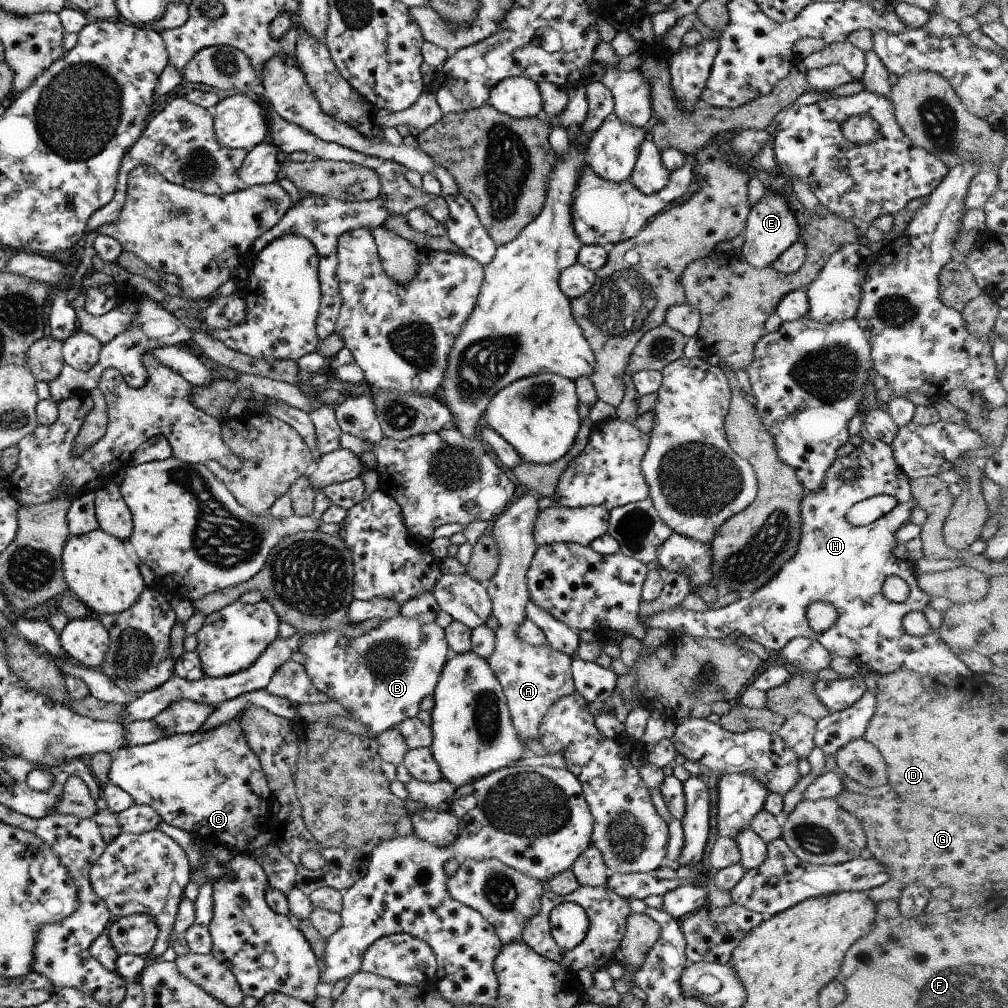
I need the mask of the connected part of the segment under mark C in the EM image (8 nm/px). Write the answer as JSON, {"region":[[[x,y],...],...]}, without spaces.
{"region":[[[238,716],[207,731],[198,730],[192,734],[174,734],[172,736],[162,737],[147,745],[136,745],[133,747],[124,746],[113,754],[109,779],[110,782],[118,785],[122,790],[125,790],[130,794],[136,805],[151,806],[162,817],[162,821],[167,822],[172,826],[177,826],[179,829],[185,830],[196,837],[200,837],[205,844],[208,844],[208,846],[212,846],[213,844],[228,844],[227,847],[230,848],[234,854],[247,852],[247,844],[257,834],[263,833],[264,831],[274,831],[276,829],[276,820],[270,814],[270,806],[274,794],[272,794],[269,789],[258,755],[254,754],[254,751],[250,748],[250,745],[244,736],[243,728],[241,727]]]}

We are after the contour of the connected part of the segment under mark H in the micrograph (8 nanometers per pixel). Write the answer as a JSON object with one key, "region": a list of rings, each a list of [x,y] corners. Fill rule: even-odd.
{"region":[[[864,438],[863,443],[854,447],[850,454],[835,458],[826,471],[821,489],[814,492],[807,491],[802,497],[800,505],[801,537],[796,552],[765,585],[751,595],[741,596],[737,602],[719,609],[700,612],[678,607],[674,610],[662,611],[649,619],[639,616],[641,625],[644,625],[646,630],[650,627],[667,630],[670,635],[685,634],[712,639],[726,639],[738,630],[771,652],[780,651],[793,638],[806,637],[816,639],[828,649],[832,656],[857,661],[858,664],[869,664],[871,672],[880,672],[881,675],[889,675],[899,670],[909,670],[930,677],[948,675],[952,679],[970,678],[973,672],[960,660],[960,657],[946,646],[938,634],[931,633],[924,637],[915,637],[909,635],[903,627],[903,618],[906,613],[923,611],[932,601],[928,593],[918,586],[915,563],[910,558],[907,543],[898,542],[895,535],[901,526],[909,522],[912,509],[917,506],[916,499],[911,493],[909,479],[909,476],[900,470],[893,455],[893,448],[889,444],[875,438]],[[844,469],[856,469],[857,474],[850,481],[846,481],[841,476]],[[876,495],[893,496],[896,500],[893,509],[882,518],[866,526],[850,524],[846,518],[847,512],[855,504]],[[889,576],[899,576],[908,583],[909,595],[903,603],[890,602],[882,594],[882,583]],[[818,601],[830,602],[838,612],[836,622],[821,633],[814,632],[806,618],[808,606]]]}

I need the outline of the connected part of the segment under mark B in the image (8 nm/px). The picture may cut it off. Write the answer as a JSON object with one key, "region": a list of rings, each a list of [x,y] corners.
{"region":[[[398,615],[361,637],[347,637],[334,631],[307,634],[301,640],[300,652],[306,656],[305,669],[314,686],[331,700],[337,701],[352,717],[367,726],[368,737],[376,738],[403,720],[418,716],[424,697],[433,694],[441,670],[451,657],[445,630],[435,622],[421,623]]]}

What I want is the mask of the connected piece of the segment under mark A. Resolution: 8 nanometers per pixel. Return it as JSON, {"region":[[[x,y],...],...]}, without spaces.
{"region":[[[531,492],[530,495],[510,503],[508,509],[499,514],[488,529],[499,550],[499,565],[494,576],[486,582],[485,589],[492,603],[491,614],[498,620],[499,627],[494,630],[495,647],[487,660],[500,681],[507,698],[511,721],[524,746],[527,746],[530,738],[539,741],[539,726],[551,706],[558,699],[576,691],[571,669],[572,658],[554,650],[549,644],[529,645],[517,635],[520,625],[527,618],[526,605],[531,600],[526,573],[538,548],[533,537],[533,528],[540,512],[539,500]]]}

